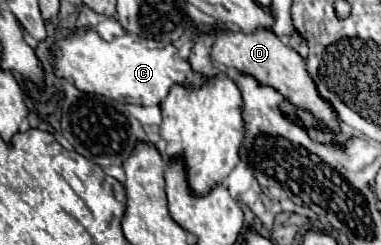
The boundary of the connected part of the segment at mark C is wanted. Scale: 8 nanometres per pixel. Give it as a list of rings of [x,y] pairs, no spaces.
[[[86,31],[84,35],[60,41],[56,49],[62,51],[62,59],[54,61],[58,77],[74,81],[74,85],[84,93],[98,93],[122,103],[144,107],[160,105],[166,99],[170,87],[202,87],[208,81],[206,77],[202,77],[202,73],[194,73],[190,69],[188,59],[182,59],[172,43],[134,37],[132,33],[126,33],[112,41],[104,41],[98,33]]]

